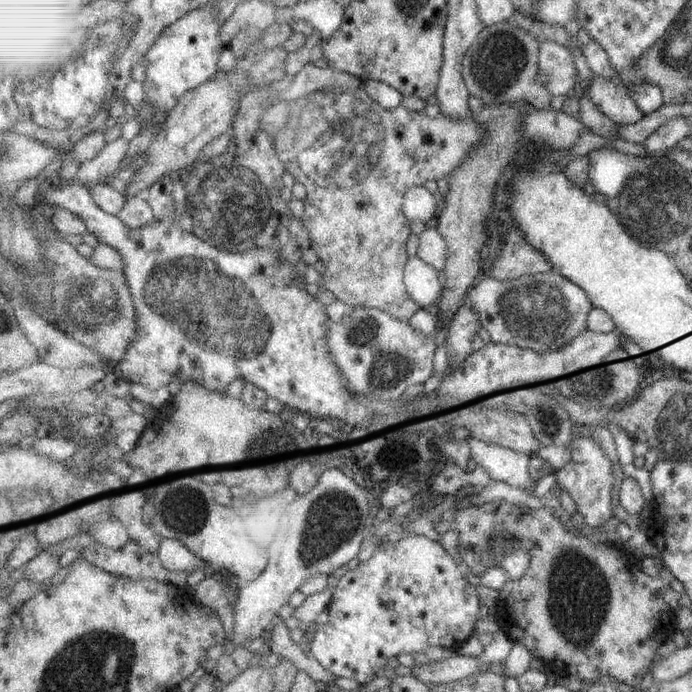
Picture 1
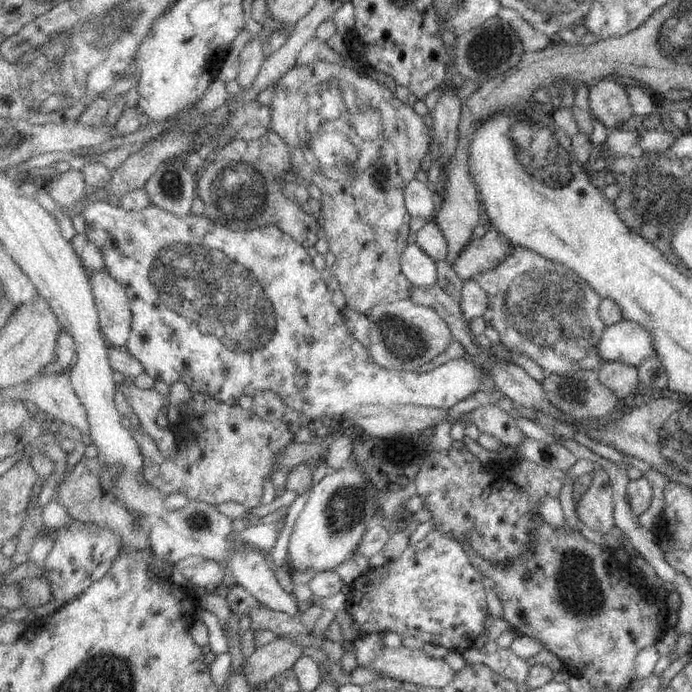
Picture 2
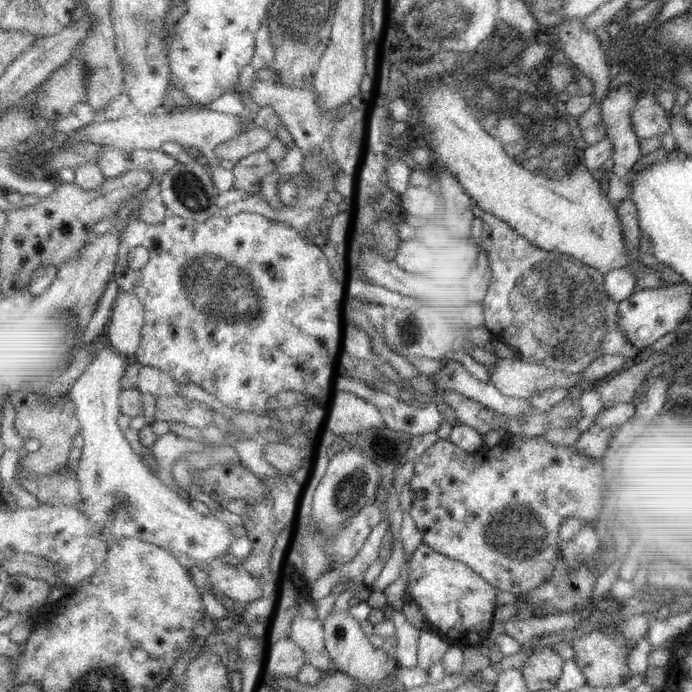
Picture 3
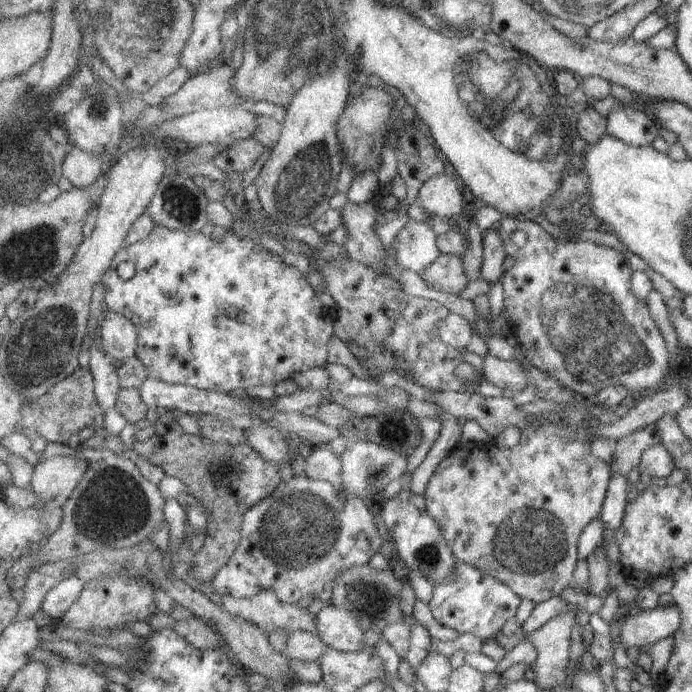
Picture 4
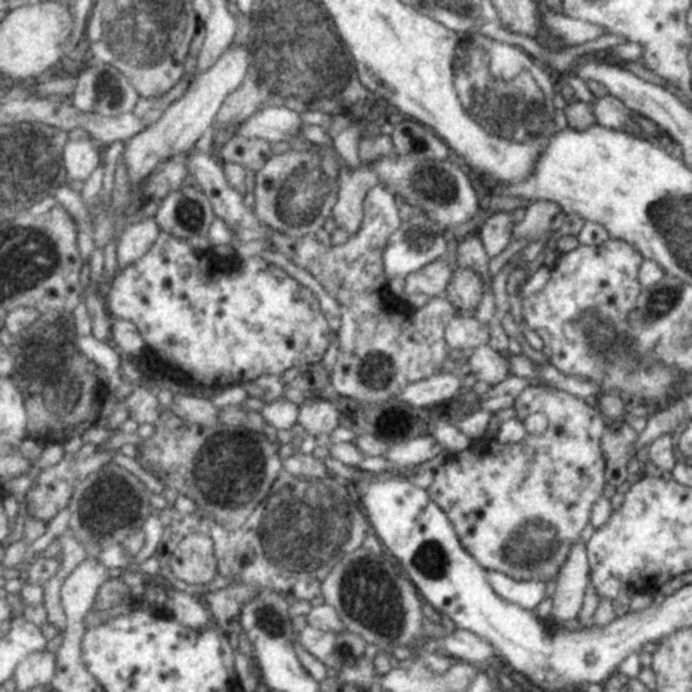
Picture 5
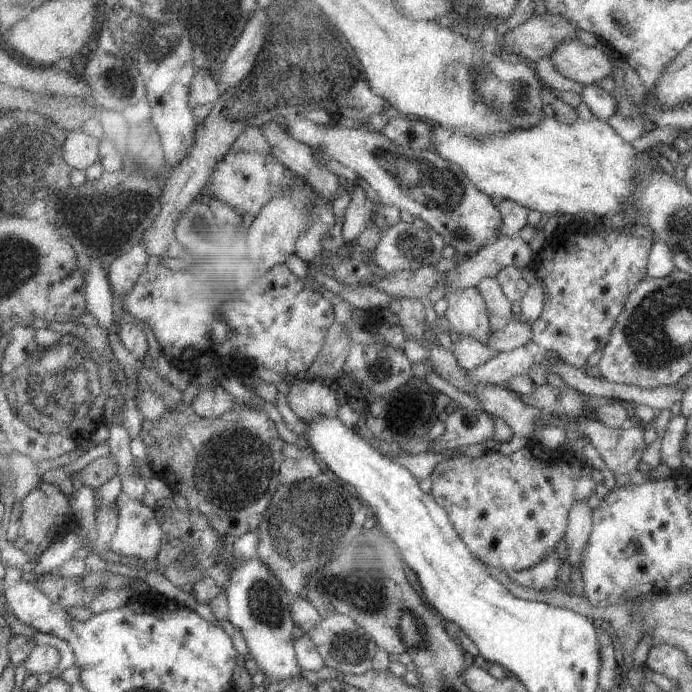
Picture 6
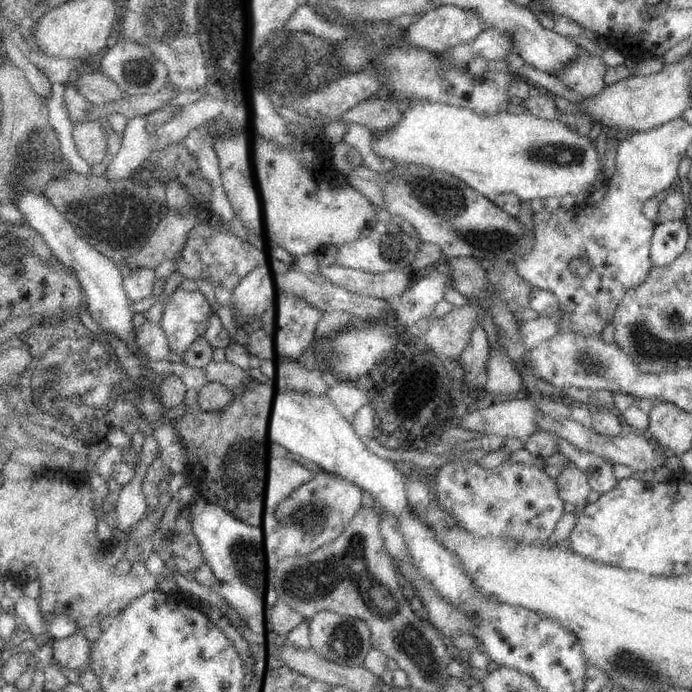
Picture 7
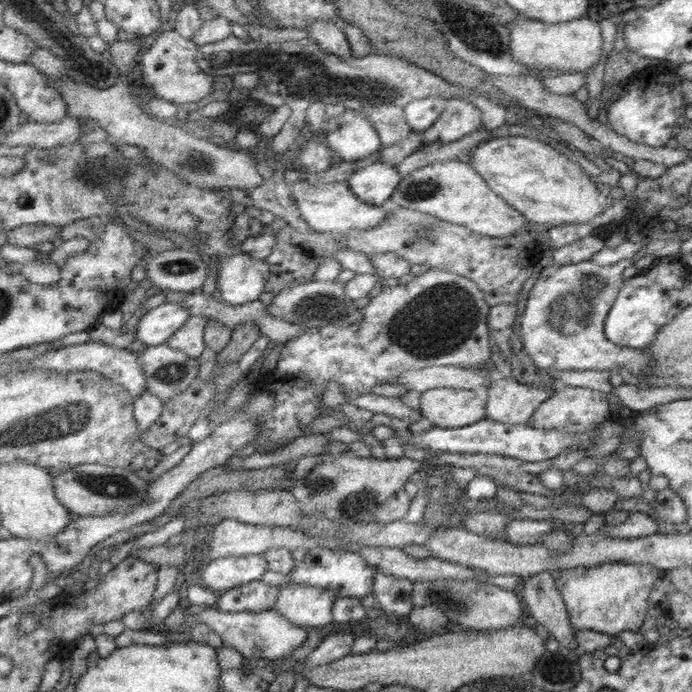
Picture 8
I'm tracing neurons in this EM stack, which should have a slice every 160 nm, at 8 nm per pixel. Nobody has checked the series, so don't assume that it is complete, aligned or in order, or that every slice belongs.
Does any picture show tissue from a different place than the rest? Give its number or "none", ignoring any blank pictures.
8

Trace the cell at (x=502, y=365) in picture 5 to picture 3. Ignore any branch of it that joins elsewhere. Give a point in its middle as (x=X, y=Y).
(x=517, y=378)

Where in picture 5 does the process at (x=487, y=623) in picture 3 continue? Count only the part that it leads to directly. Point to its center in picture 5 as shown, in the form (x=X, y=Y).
(x=532, y=594)

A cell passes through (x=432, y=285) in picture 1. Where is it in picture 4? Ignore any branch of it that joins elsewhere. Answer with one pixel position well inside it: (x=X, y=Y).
(x=419, y=244)

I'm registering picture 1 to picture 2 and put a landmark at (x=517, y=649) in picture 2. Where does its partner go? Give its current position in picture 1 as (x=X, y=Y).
(x=517, y=651)

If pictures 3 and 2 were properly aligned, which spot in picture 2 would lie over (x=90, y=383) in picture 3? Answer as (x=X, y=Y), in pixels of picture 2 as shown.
(x=93, y=378)

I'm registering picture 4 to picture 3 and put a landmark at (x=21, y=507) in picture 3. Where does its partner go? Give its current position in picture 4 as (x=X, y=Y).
(x=16, y=510)

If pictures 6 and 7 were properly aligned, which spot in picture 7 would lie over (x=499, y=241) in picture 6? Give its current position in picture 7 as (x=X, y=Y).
(x=489, y=241)

